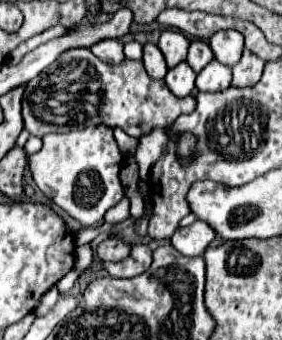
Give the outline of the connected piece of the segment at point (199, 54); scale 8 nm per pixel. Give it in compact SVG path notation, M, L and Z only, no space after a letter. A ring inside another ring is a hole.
M194 40L194 42L190 44L190 48L188 48L188 58L186 58L186 62L192 66L194 72L200 72L212 58L214 58L214 56L212 56L212 50L210 50L208 42L206 42L206 40Z

